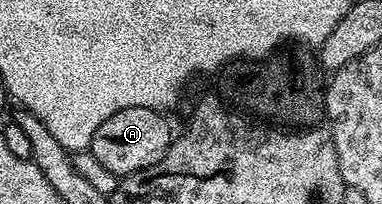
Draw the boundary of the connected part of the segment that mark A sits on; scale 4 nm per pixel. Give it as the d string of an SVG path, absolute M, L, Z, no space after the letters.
M122 108L113 114L113 118L105 118L101 126L97 126L97 134L93 134L93 142L89 151L105 170L114 176L124 177L137 170L145 170L153 166L169 150L173 139L173 131L167 125L167 120L162 111L154 108Z

